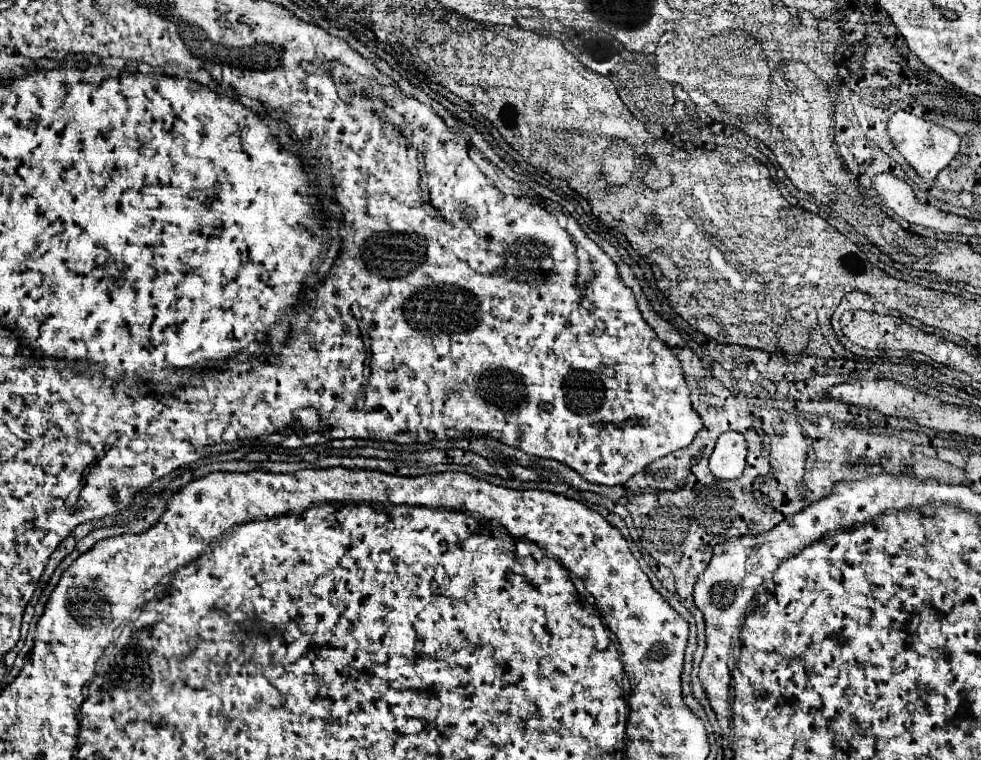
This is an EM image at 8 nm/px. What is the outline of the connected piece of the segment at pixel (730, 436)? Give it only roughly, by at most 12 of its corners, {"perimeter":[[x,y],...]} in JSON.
{"perimeter":[[737,431],[717,439],[709,469],[737,479],[745,469],[747,441]]}

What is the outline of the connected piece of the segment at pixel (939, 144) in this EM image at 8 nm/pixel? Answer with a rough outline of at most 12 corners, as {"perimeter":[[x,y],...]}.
{"perimeter":[[897,111],[887,131],[927,181],[953,161],[961,135]]}

